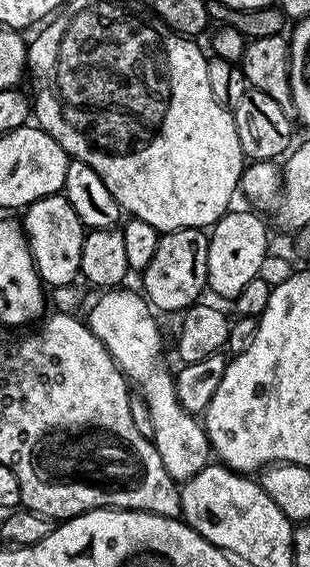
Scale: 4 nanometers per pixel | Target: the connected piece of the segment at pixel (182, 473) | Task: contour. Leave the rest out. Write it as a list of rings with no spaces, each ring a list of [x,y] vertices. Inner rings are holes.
[[[126,288],[106,289],[91,306],[86,325],[107,348],[107,352],[121,369],[121,373],[134,387],[139,389],[140,398],[151,412],[151,425],[155,427],[152,436],[153,447],[159,452],[159,460],[178,484],[191,480],[203,468],[210,465],[211,447],[205,427],[194,415],[188,414],[179,404],[175,392],[175,378],[161,359],[161,330],[157,327],[154,311],[148,301],[137,291]]]

